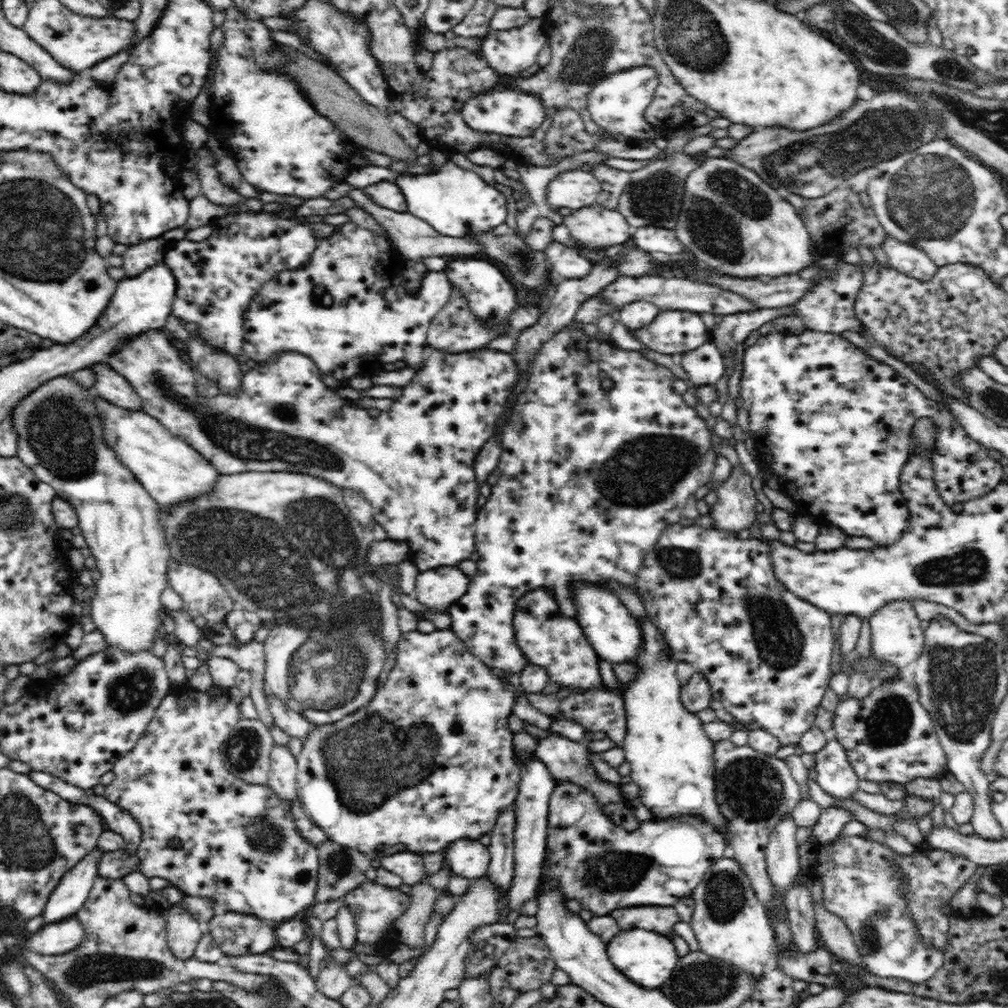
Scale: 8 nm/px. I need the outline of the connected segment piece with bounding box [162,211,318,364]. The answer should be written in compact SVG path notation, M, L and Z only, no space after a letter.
M247 211L228 215L227 218L217 216L212 220L213 231L206 240L190 241L188 238L176 240L168 244L162 254L162 263L170 267L170 274L175 280L175 294L172 305L174 316L192 322L198 326L199 336L215 350L227 352L239 364L245 364L248 357L243 353L245 339L244 316L253 296L262 288L264 282L272 280L282 270L300 268L308 260L318 244L312 227L302 221L294 221L288 215L272 215L272 213Z

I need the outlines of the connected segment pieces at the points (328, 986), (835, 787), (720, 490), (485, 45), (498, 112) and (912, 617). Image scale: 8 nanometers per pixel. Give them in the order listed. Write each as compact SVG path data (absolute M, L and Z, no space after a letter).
M327 954L326 964L321 968L320 975L316 980L316 989L326 998L339 1000L339 998L352 986L352 977L343 964L336 963L331 954Z
M830 734L822 750L815 754L817 783L836 798L850 798L858 792L858 775L848 760L845 748Z
M733 470L730 475L716 488L718 501L710 506L709 515L713 520L713 528L722 528L726 532L744 532L751 528L757 518L756 509L756 494L752 490L750 484L750 476L746 476L742 470Z
M531 18L525 26L519 28L490 29L489 33L481 39L481 54L499 76L517 78L519 71L526 70L536 62L538 52L546 41L548 41L548 33L544 29L542 20Z
M494 89L470 98L461 110L463 119L470 128L480 132L501 134L502 136L517 136L524 138L534 136L547 123L549 110L542 106L542 99L511 89Z
M892 601L886 608L879 608L869 618L871 626L871 649L874 658L890 663L906 672L916 662L922 654L925 645L925 632L922 629L922 620L918 618L914 611L914 605L909 606L910 602Z

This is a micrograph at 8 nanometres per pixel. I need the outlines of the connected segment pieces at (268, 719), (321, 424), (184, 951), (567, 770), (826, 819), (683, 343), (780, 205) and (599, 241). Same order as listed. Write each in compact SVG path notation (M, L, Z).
M252 640L239 647L230 645L214 645L209 653L196 652L200 663L204 663L211 656L224 657L233 660L242 670L248 670L253 679L251 686L251 698L257 710L257 719L261 720L266 728L272 728L275 722L268 709L268 701L265 700L264 676L265 676L265 652L263 644Z
M148 328L130 346L124 346L116 356L112 356L108 366L129 380L138 397L142 400L142 411L147 412L170 433L180 438L180 440L186 441L194 450L200 452L202 456L206 457L206 460L214 465L214 468L217 468L218 472L222 472L222 475L236 475L241 472L302 472L308 476L321 477L340 488L360 492L364 499L371 504L374 522L379 523L384 528L387 538L396 541L408 541L409 548L412 548L414 552L420 552L416 556L418 558L416 564L418 564L417 568L420 572L438 568L438 566L458 565L462 560L470 558L470 554L476 550L474 506L476 506L476 500L481 494L479 484L476 481L475 460L478 452L493 436L497 421L502 414L502 406L507 402L511 389L517 382L519 368L515 366L511 354L489 349L487 346L458 353L429 347L424 366L422 366L422 369L418 369L414 379L406 384L404 395L394 401L389 411L382 411L382 414L377 417L368 416L368 410L348 406L347 400L336 394L337 390L330 389L330 386L325 384L325 380L322 378L314 360L304 356L301 352L278 352L271 357L270 361L264 363L251 369L247 374L243 374L242 389L238 395L222 395L220 393L216 397L202 397L202 394L194 390L194 384L197 384L197 382L194 382L196 380L196 374L194 374L196 370L192 370L180 358L180 352L172 346L170 336L166 334L165 330L162 332L159 328Z
M182 902L170 906L164 915L166 915L167 943L173 955L177 956L178 960L194 957L205 925L190 915L188 909L182 907Z
M560 734L552 735L551 737L546 737L545 739L537 738L537 744L533 750L533 754L542 762L544 762L555 780L571 782L572 784L578 785L579 788L586 789L588 792L592 792L593 795L597 797L597 801L602 807L604 807L604 804L608 804L608 802L611 801L618 801L623 799L624 801L627 801L625 798L623 798L623 793L621 792L620 785L615 785L614 783L611 784L608 781L600 779L600 777L596 775L596 769L594 769L594 765L592 765L590 759L588 759L588 749L586 747L586 743L572 742L566 737L562 737Z
M829 807L822 809L818 822L812 826L810 841L816 847L829 845L838 838L842 828L852 822L852 812L841 807Z
M681 309L659 310L650 324L629 332L648 349L665 355L684 355L710 340L710 330L702 317Z
M708 157L698 168L688 172L674 231L689 257L694 258L700 268L710 268L718 274L736 278L778 278L800 272L802 268L808 268L819 260L810 249L810 233L792 204L782 198L776 188L766 184L753 169L724 157Z
M594 204L578 208L563 217L570 236L585 248L608 248L612 244L623 244L630 240L632 226L617 209Z

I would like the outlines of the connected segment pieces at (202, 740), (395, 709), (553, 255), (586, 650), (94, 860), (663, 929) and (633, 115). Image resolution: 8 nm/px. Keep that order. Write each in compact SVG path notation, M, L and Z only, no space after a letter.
M186 685L178 686L176 694L168 694L162 699L148 728L137 740L135 747L114 764L115 778L109 785L105 786L103 796L116 801L118 805L121 805L121 808L124 808L126 812L130 813L130 816L138 821L142 829L141 844L137 849L138 860L140 860L138 871L148 877L149 880L155 877L164 878L185 896L206 896L210 900L216 901L222 912L254 915L258 919L277 925L289 919L294 919L299 912L315 904L320 857L312 842L306 840L297 831L294 815L291 811L291 803L288 800L280 800L267 784L250 784L245 780L236 778L225 768L220 748L228 738L229 732L242 718L243 715L238 709L238 704L228 698L224 694L224 690L220 690L220 687L216 687L216 690L210 690L210 692L202 692L196 689L186 690Z
M436 629L432 634L411 631L402 633L397 643L396 666L390 670L382 688L377 690L374 698L359 708L356 712L346 714L342 719L332 724L316 724L306 734L302 744L302 752L297 758L297 798L302 803L304 814L319 826L326 834L326 839L336 842L344 848L354 848L364 855L374 855L380 846L394 846L406 844L412 853L441 853L446 846L434 844L418 844L418 842L457 842L462 839L478 840L482 834L490 834L496 820L510 804L517 799L521 775L520 766L516 766L513 758L513 730L508 726L508 716L512 712L516 696L524 696L522 686L506 684L504 680L490 674L491 668L467 650L467 646L460 641L452 629Z
M552 241L544 251L560 279L579 279L588 276L593 267L594 262L564 244Z
M548 590L530 591L518 599L514 613L513 627L517 634L517 645L524 652L530 664L541 666L548 672L549 680L561 688L572 688L573 692L586 692L586 689L602 686L600 658L594 647L587 641L582 627L575 618L558 614L554 594Z
M96 846L60 880L42 912L44 925L64 920L68 916L77 916L86 903L92 886L100 877L98 864L104 854L106 853Z
M640 906L614 910L610 916L614 918L621 930L644 928L661 933L672 939L674 924L680 918L673 906Z
M636 67L628 71L616 71L606 75L592 90L587 98L587 109L592 120L601 130L615 134L624 134L633 139L652 139L663 136L665 131L657 129L647 122L646 112L655 89L658 86L658 77L652 67Z

